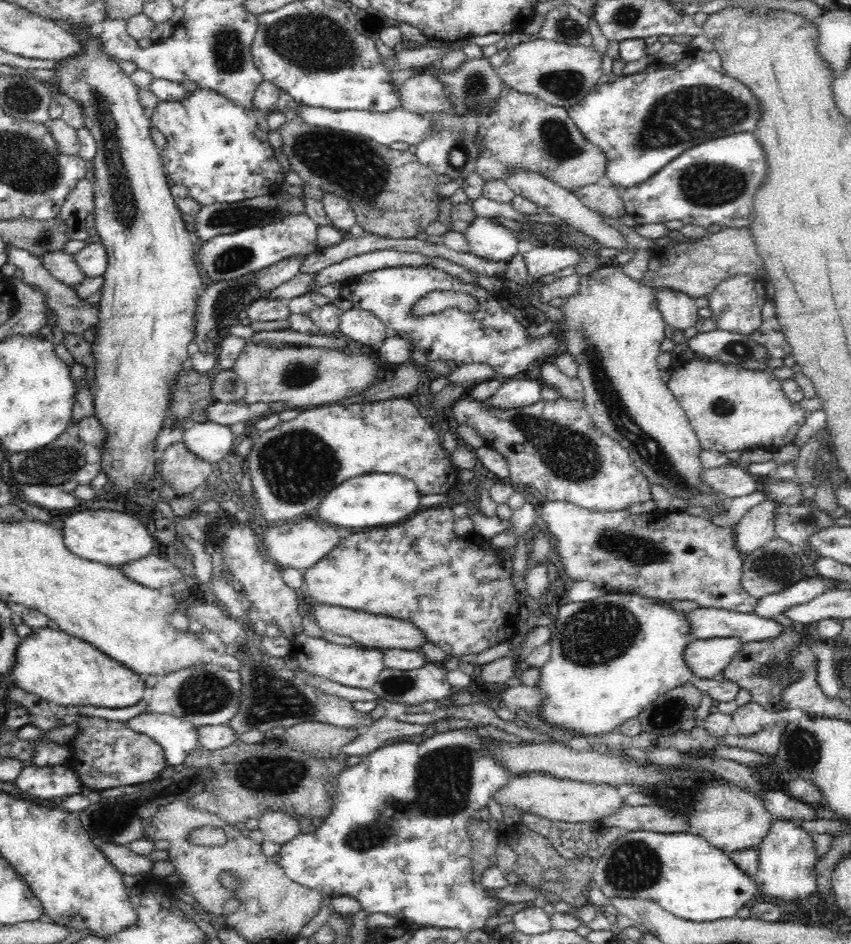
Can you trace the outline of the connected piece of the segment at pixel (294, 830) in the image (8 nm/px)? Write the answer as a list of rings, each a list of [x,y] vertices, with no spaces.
[[[267,807],[258,820],[258,830],[263,832],[266,840],[276,844],[286,844],[301,833],[300,818],[281,808]]]

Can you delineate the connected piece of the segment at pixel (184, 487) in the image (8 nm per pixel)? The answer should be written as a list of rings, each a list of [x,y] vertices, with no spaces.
[[[182,441],[168,446],[159,458],[159,475],[175,489],[177,497],[190,498],[190,494],[205,486],[214,475],[215,466],[197,458]]]

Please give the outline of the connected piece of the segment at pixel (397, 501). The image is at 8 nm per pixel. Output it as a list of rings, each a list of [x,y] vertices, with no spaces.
[[[364,474],[336,486],[322,500],[317,513],[322,522],[340,528],[388,527],[403,523],[417,513],[421,497],[417,485],[408,478],[398,474]]]

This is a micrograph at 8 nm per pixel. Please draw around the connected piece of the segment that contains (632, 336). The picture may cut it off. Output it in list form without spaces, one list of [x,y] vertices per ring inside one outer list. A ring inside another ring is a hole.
[[[614,266],[598,267],[592,274],[584,274],[578,276],[578,294],[564,298],[563,305],[560,307],[563,312],[564,324],[558,322],[558,326],[564,325],[562,330],[558,330],[558,336],[562,337],[562,341],[566,342],[566,352],[574,357],[574,360],[579,364],[578,378],[582,381],[585,388],[584,402],[586,403],[588,412],[590,412],[595,425],[603,430],[608,436],[611,436],[621,447],[630,454],[631,462],[634,463],[635,469],[639,471],[651,483],[657,485],[661,489],[665,489],[668,494],[674,495],[690,505],[702,506],[705,508],[704,515],[708,519],[712,519],[714,515],[726,513],[729,509],[730,499],[726,498],[722,493],[713,490],[710,486],[705,484],[705,466],[701,460],[702,445],[698,440],[698,435],[694,432],[690,421],[686,417],[684,409],[678,405],[677,398],[674,397],[672,391],[668,388],[666,374],[656,365],[656,358],[661,349],[661,342],[665,339],[663,316],[658,308],[657,298],[652,287],[644,285],[642,282],[636,282],[629,276],[624,274],[621,268],[614,268]]]

